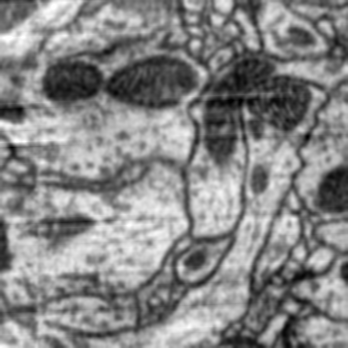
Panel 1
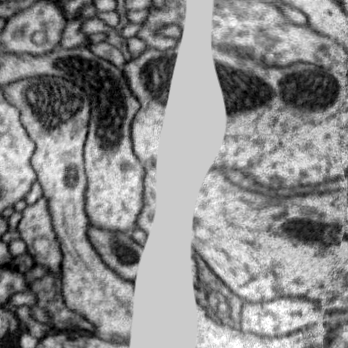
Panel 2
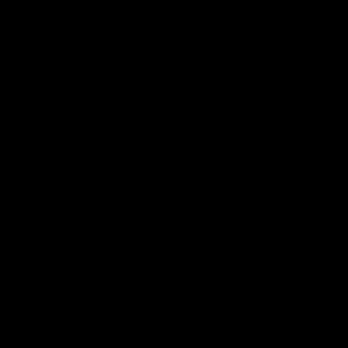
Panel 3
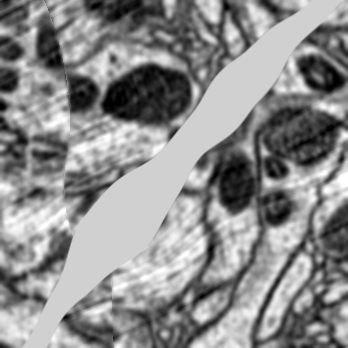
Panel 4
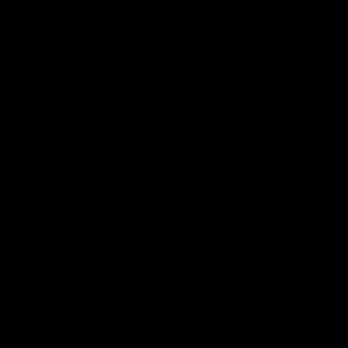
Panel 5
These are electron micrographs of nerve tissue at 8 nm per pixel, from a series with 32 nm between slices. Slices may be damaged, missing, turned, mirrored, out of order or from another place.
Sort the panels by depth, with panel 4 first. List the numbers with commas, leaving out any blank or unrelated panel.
4, 1, 2

